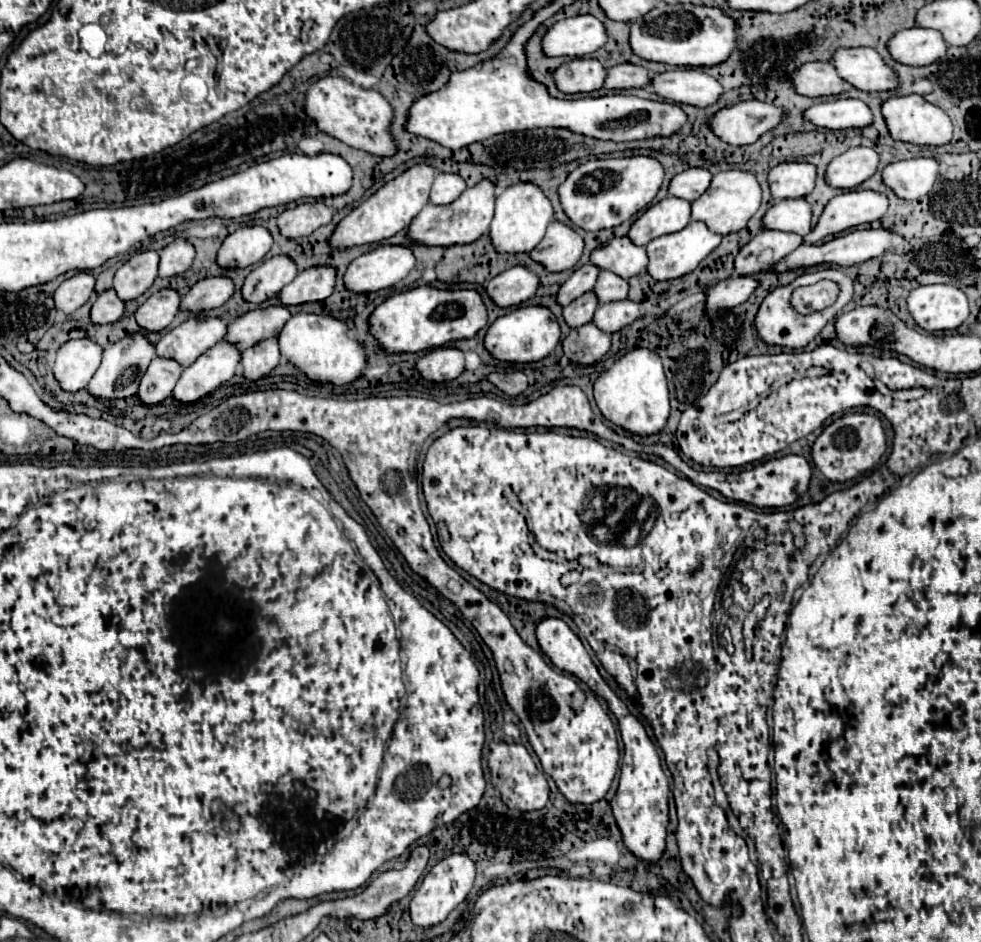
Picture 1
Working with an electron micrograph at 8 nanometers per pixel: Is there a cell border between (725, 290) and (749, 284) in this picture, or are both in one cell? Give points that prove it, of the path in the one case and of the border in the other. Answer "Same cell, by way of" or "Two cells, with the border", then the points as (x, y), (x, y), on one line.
Same cell, by way of (737, 294)

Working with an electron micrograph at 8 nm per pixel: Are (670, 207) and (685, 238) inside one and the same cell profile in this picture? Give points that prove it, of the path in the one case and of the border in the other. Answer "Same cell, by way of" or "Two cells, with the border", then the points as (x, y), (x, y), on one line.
Two cells, with the border (645, 246), (650, 241), (656, 239), (656, 237), (661, 237), (668, 233), (676, 233), (676, 231), (684, 229), (691, 220)

